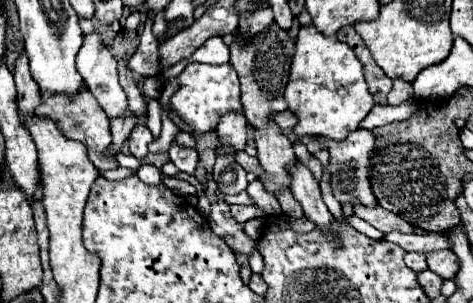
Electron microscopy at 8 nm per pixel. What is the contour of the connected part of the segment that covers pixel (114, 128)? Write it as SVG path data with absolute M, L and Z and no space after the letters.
M119 116L119 118L113 118L111 120L111 138L113 138L113 144L107 152L111 152L111 156L117 156L129 136L129 132L133 130L135 126L135 116Z

